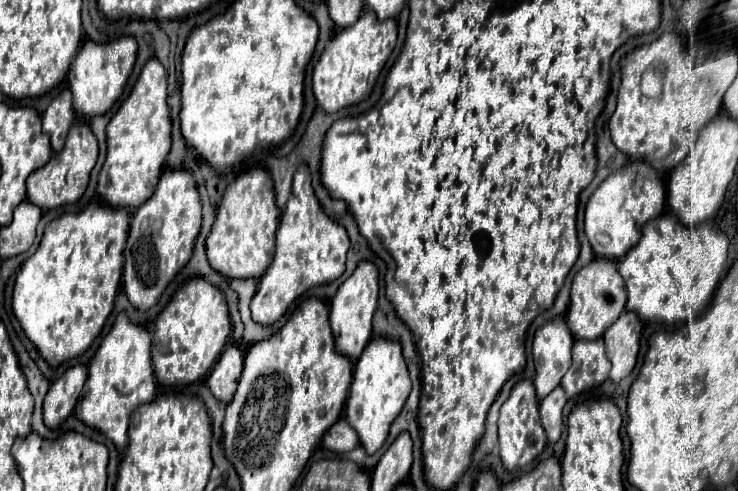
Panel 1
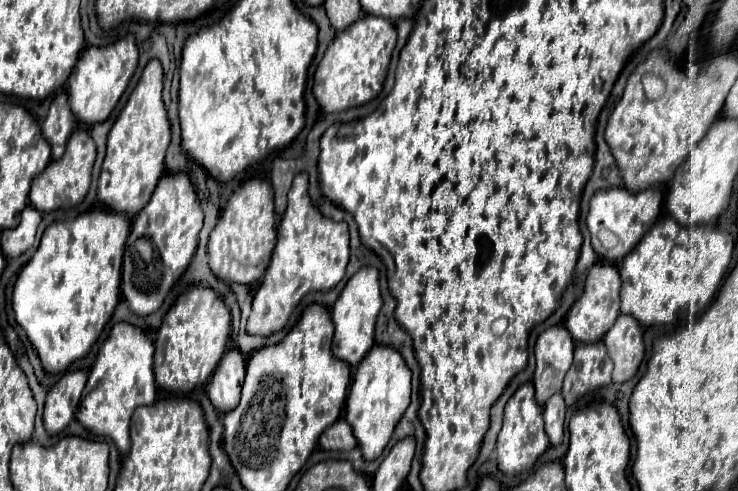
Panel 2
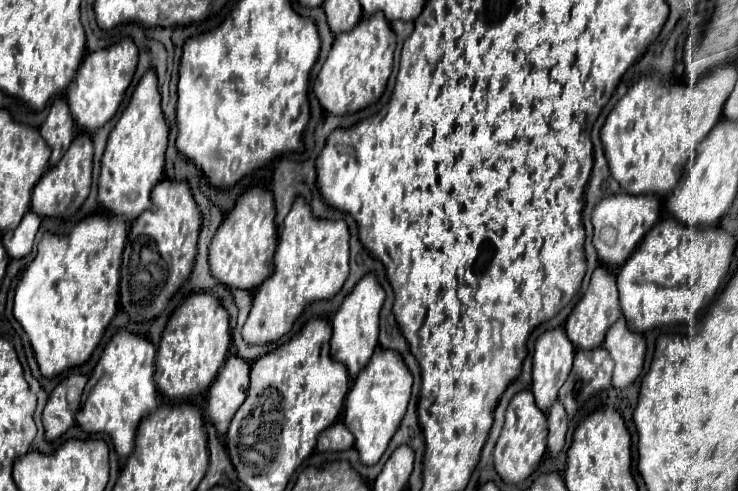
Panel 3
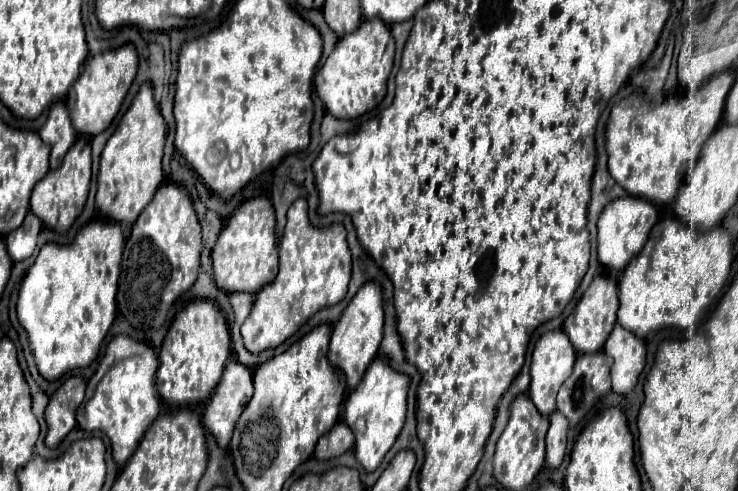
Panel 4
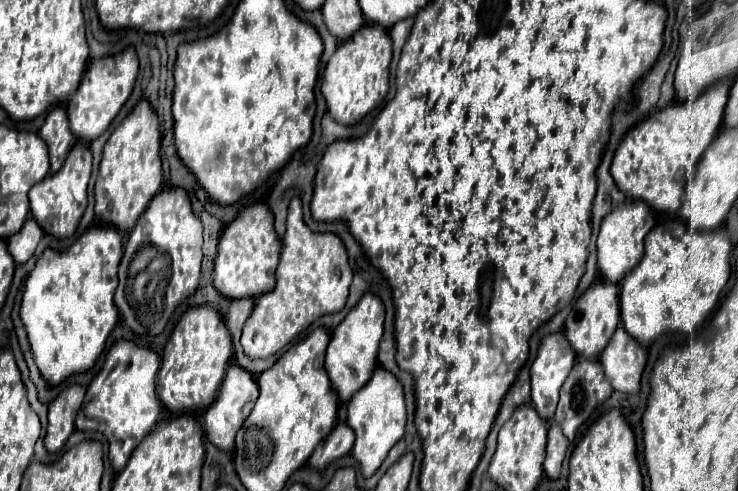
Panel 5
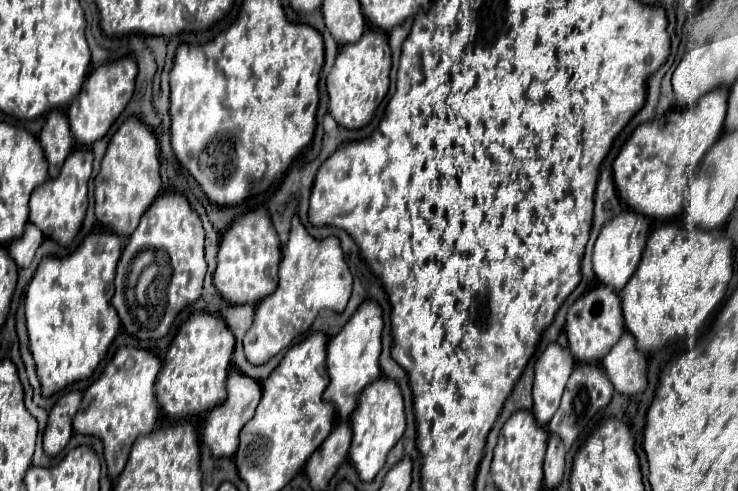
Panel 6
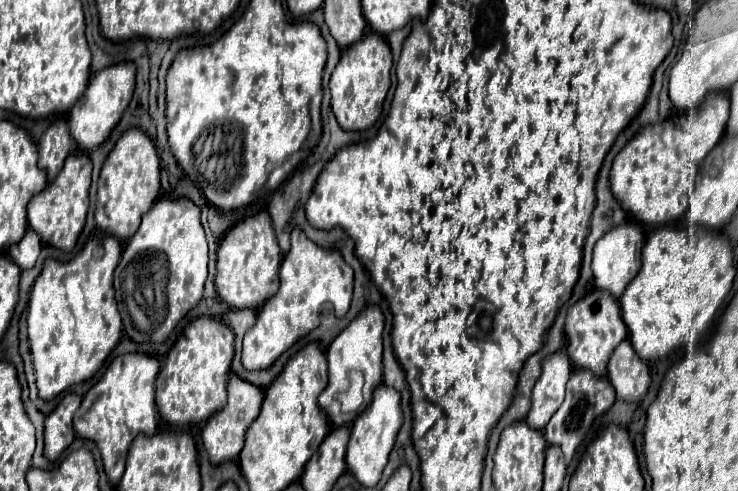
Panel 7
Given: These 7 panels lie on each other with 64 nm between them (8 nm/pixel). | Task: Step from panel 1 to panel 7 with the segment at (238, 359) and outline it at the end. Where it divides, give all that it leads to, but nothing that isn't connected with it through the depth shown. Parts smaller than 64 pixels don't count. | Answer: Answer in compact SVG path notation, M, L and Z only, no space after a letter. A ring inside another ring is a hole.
M230 374L230 380L228 380L228 404L220 412L216 412L216 416L212 416L212 420L208 420L208 424L202 430L202 440L204 440L204 446L208 450L210 464L218 466L222 462L230 462L230 460L236 460L240 456L240 452L244 448L246 430L252 426L252 422L260 414L262 396L264 396L264 392L258 386L238 378L236 374Z

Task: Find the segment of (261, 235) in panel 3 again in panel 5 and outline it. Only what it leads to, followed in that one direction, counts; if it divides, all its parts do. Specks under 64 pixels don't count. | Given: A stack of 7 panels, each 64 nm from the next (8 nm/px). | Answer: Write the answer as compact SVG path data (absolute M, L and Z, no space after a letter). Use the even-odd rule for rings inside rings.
M254 204L248 206L244 212L236 216L232 224L228 224L220 236L218 244L218 256L214 260L214 286L216 290L226 296L226 298L258 298L260 294L272 292L276 286L276 266L278 266L278 256L280 256L282 242L278 240L274 232L274 216L266 204Z

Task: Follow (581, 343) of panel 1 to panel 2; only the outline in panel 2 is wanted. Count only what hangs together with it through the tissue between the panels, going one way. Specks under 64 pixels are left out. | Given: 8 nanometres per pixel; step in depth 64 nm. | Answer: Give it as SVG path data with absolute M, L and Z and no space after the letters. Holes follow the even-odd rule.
M578 344L574 350L574 364L568 370L562 386L562 398L566 406L576 404L588 392L608 386L612 382L612 360L606 354L604 344Z

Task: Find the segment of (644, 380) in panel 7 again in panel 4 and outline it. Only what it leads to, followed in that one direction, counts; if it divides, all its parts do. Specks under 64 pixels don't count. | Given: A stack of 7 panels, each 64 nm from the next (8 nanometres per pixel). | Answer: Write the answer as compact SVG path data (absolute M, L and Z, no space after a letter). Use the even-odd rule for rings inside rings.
M616 324L612 336L606 340L604 354L612 358L612 368L610 368L612 390L620 394L630 392L636 386L638 376L646 364L644 340L632 336L632 332Z

